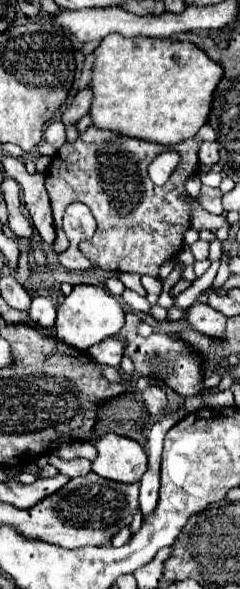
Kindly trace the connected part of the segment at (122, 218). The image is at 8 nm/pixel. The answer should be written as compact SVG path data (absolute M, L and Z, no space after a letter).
M94 125L82 131L74 143L66 141L46 171L46 189L56 223L54 251L62 253L68 249L68 239L62 231L62 215L70 203L80 201L90 207L98 223L94 237L80 243L80 251L96 267L158 277L160 265L174 259L184 245L192 211L190 195L184 185L198 171L198 141L188 139L170 149L178 151L182 161L170 179L158 187L148 177L148 165L158 153L166 151L164 145L136 141L120 133L106 133L106 129L94 129Z

